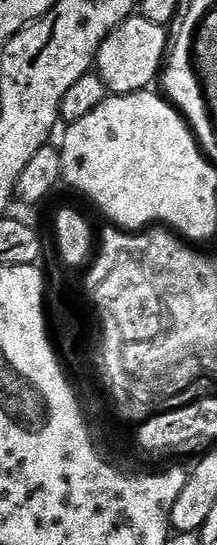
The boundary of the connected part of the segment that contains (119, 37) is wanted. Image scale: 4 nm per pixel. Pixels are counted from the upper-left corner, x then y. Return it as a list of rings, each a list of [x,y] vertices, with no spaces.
[[[140,16],[128,18],[119,28],[103,40],[97,53],[95,72],[103,80],[110,95],[139,94],[150,89],[153,81],[158,81],[163,70],[163,63],[167,58],[167,47],[171,38],[168,38],[166,27],[151,24],[151,20]]]

